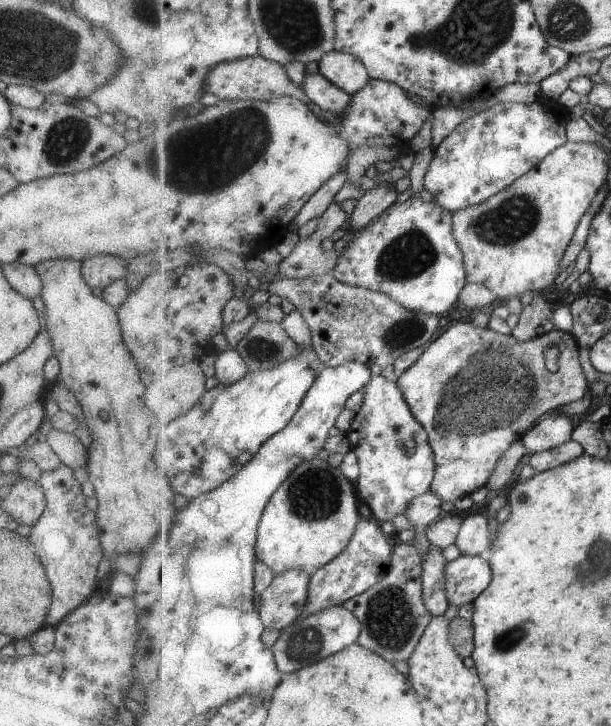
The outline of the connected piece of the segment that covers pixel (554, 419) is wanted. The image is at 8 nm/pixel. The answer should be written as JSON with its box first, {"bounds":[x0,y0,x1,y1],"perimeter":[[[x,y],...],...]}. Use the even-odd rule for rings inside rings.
{"bounds":[520,413,575,455],"perimeter":[[[551,413],[548,418],[530,428],[520,439],[532,455],[567,444],[572,439],[575,429],[575,424],[567,415]]]}

